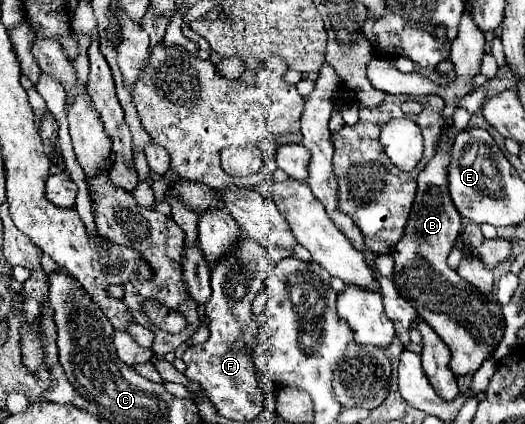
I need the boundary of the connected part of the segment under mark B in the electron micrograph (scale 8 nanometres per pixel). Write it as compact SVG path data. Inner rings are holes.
M452 137L448 139L446 145L438 145L434 159L418 175L418 193L404 229L404 237L392 249L392 257L394 257L392 281L398 293L450 347L452 373L464 377L480 369L480 365L492 355L504 333L504 317L500 305L494 301L492 295L480 295L478 289L472 289L446 263L446 257L452 251L462 229L462 217L452 205L446 187L446 167L448 167L450 147L452 147Z

